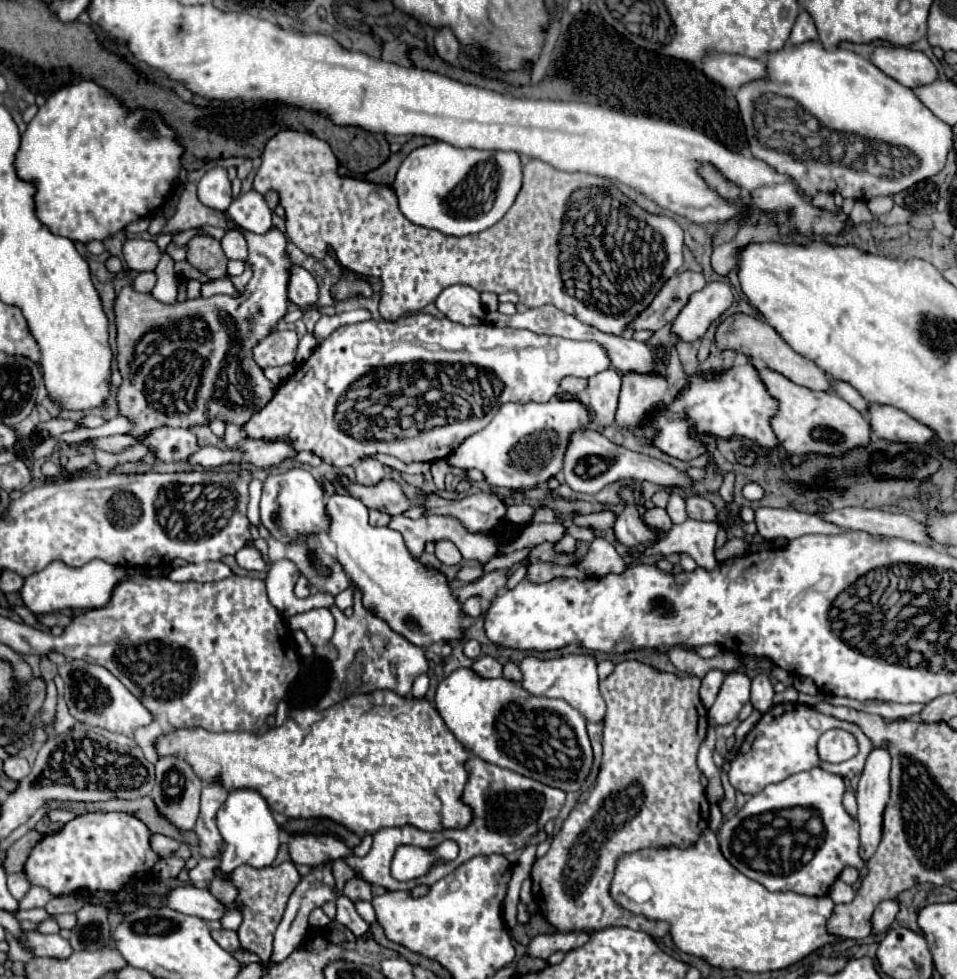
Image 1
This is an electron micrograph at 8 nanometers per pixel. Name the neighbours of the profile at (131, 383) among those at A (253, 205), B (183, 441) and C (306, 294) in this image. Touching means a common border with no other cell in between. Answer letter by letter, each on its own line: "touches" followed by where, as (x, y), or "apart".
A: touches (256, 232)
B: touches (160, 428)
C: touches (287, 283)

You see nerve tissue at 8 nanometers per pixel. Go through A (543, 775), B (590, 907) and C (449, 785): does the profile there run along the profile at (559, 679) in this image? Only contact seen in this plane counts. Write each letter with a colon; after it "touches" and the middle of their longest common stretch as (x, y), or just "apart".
A: touches (557, 698)
B: touches (603, 700)
C: apart

